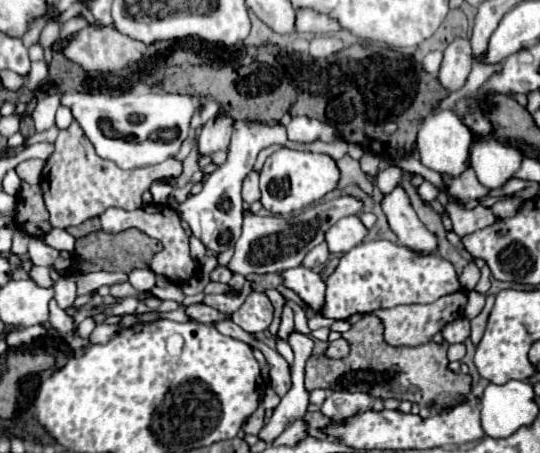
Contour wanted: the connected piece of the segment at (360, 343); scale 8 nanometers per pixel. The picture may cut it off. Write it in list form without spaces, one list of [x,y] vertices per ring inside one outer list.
[[[368,315],[364,319],[360,319],[358,323],[352,325],[350,331],[346,331],[342,335],[344,339],[348,339],[350,343],[350,353],[344,359],[328,359],[326,355],[312,355],[308,359],[308,367],[306,367],[306,379],[308,379],[308,391],[314,389],[338,389],[338,391],[366,391],[372,397],[396,397],[400,401],[410,401],[410,403],[418,403],[418,405],[454,405],[458,403],[456,397],[458,395],[466,395],[470,393],[470,375],[462,375],[462,373],[454,373],[448,369],[448,359],[446,359],[446,351],[448,351],[448,343],[436,343],[436,341],[428,341],[424,345],[418,347],[392,347],[384,341],[384,323],[376,317],[376,315]]]

